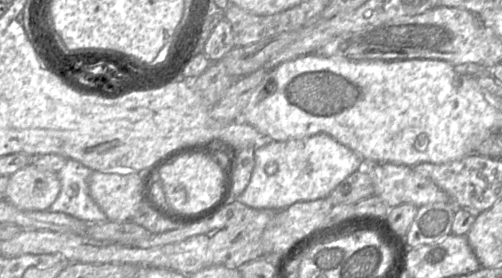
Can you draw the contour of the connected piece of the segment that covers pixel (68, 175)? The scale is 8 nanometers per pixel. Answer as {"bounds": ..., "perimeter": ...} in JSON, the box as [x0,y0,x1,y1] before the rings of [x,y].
{"bounds":[48,159,108,223],"perimeter":[[[67,159],[57,173],[61,183],[60,193],[48,211],[65,213],[86,223],[108,222],[108,217],[89,193],[88,180],[92,172],[82,163]]]}

